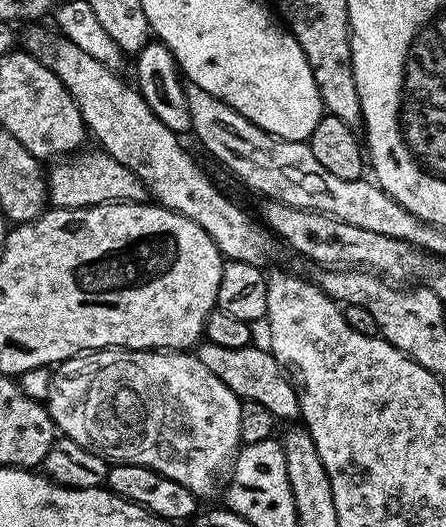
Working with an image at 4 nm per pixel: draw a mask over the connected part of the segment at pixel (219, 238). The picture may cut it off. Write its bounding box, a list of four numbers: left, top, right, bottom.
[24,25,274,267]

